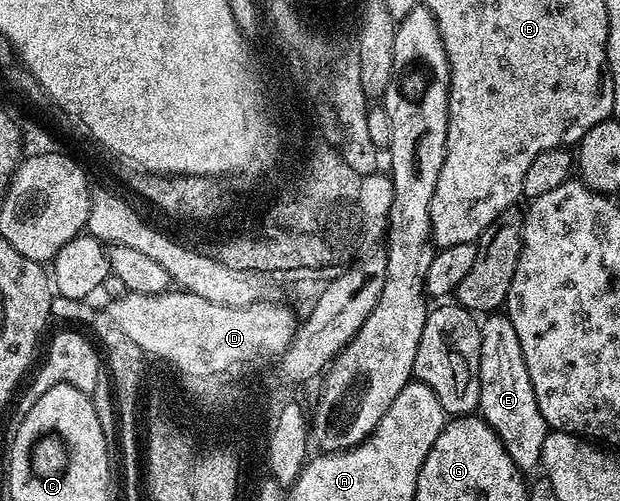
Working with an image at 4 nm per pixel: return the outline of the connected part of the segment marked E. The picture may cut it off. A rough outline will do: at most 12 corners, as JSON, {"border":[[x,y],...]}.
{"border":[[505,312],[480,321],[477,412],[523,471],[548,432]]}

